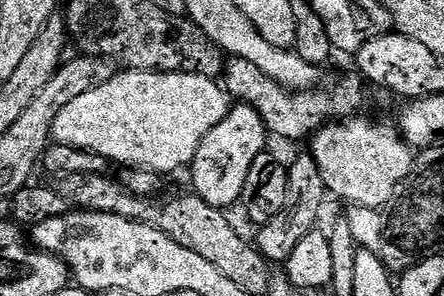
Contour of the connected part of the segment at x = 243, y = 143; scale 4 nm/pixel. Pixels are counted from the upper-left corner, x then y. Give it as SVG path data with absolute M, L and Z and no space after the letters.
M234 105L227 110L225 117L207 135L196 148L192 162L189 164L190 179L194 182L193 194L200 196L208 205L230 209L242 198L244 181L252 161L267 150L268 132L262 119L248 106Z

